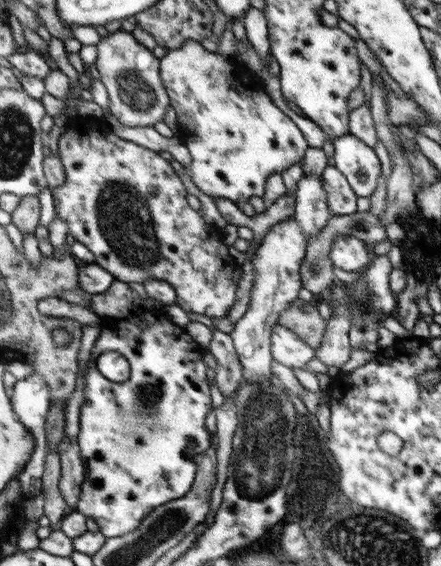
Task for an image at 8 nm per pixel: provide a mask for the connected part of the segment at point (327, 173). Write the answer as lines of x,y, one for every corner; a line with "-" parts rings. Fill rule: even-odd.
326,165
321,174
331,215
350,215
357,211
357,196
350,190
347,179
334,166

